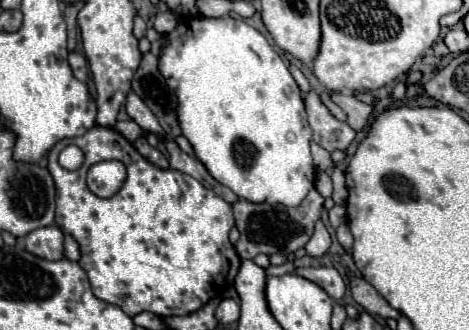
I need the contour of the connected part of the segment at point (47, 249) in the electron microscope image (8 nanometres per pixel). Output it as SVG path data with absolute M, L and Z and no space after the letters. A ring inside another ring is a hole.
M56 225L34 229L24 241L26 249L40 259L60 261L64 257L64 233Z

